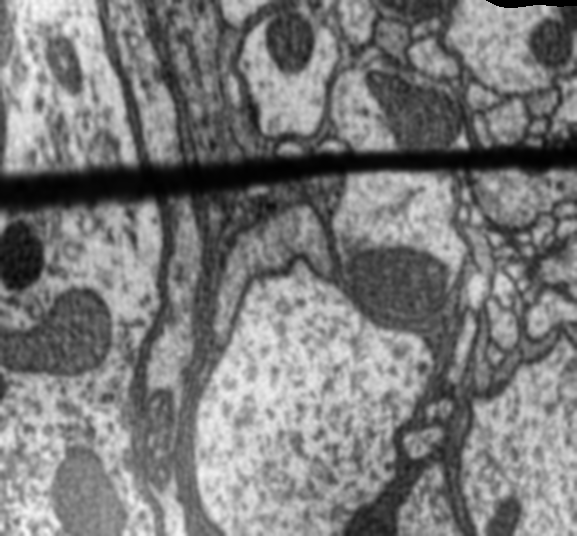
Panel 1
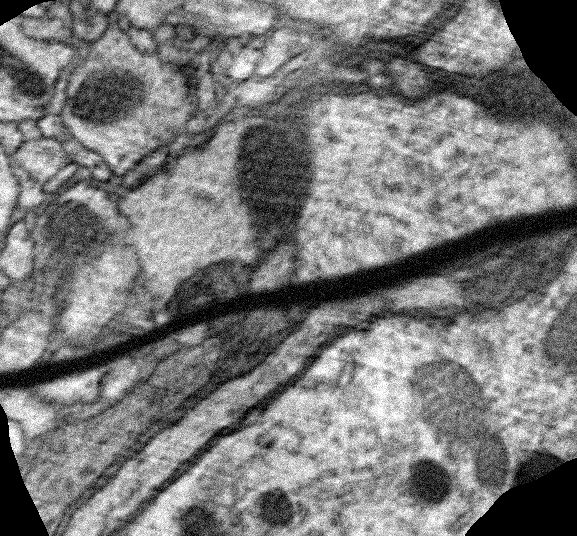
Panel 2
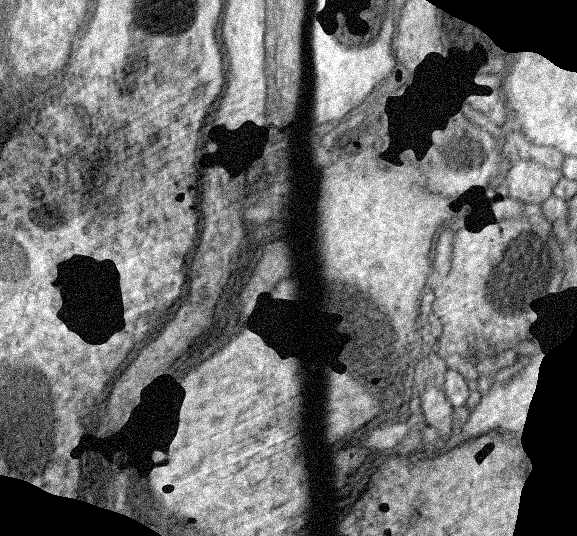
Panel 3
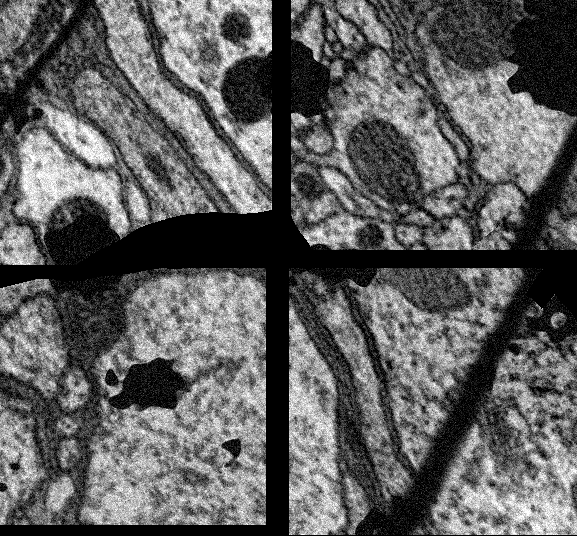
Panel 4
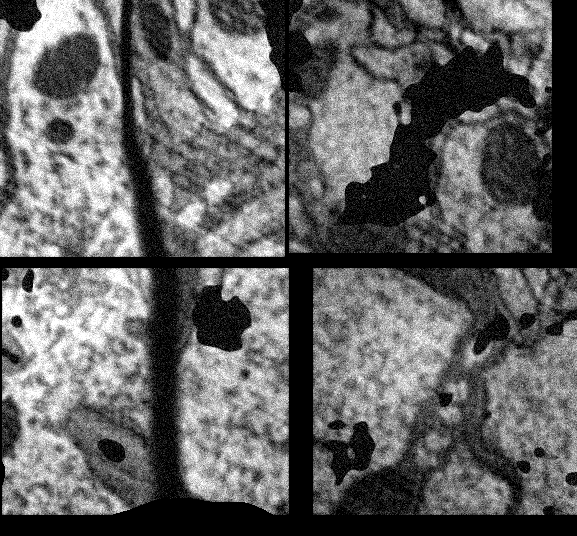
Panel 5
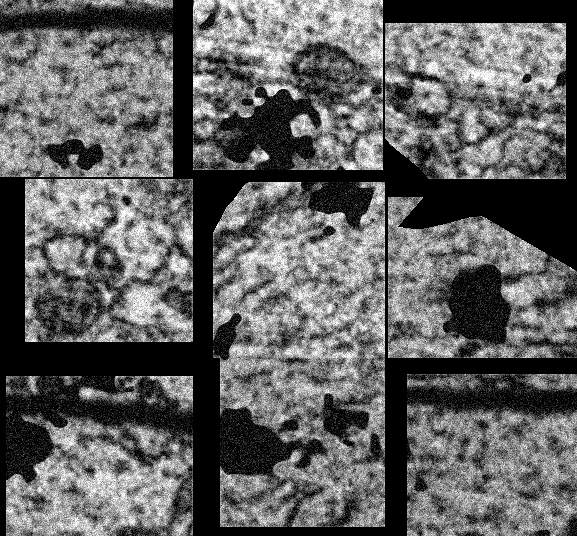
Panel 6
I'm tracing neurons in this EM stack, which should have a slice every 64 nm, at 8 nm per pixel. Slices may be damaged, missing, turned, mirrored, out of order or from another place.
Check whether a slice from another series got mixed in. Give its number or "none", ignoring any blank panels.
6

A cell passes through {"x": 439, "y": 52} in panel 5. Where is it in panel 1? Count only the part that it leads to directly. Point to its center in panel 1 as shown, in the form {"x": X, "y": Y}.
{"x": 395, "y": 119}

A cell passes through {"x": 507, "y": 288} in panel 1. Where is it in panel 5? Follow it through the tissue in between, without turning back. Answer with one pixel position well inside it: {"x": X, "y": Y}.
{"x": 537, "y": 276}

